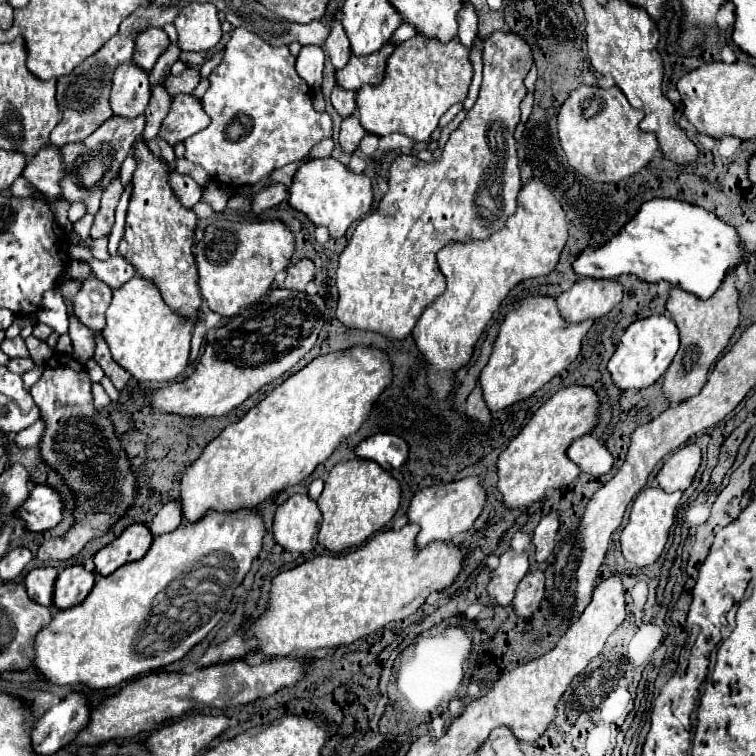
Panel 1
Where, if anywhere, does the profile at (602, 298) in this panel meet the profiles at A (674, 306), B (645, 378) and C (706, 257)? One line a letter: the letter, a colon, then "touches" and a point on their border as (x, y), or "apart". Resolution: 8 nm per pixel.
A: apart
B: apart
C: touches (596, 278)

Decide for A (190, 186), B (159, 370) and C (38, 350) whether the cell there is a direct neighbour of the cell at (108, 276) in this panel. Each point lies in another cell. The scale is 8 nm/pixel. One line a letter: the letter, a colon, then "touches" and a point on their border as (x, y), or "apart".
A: apart
B: touches (125, 283)
C: apart

